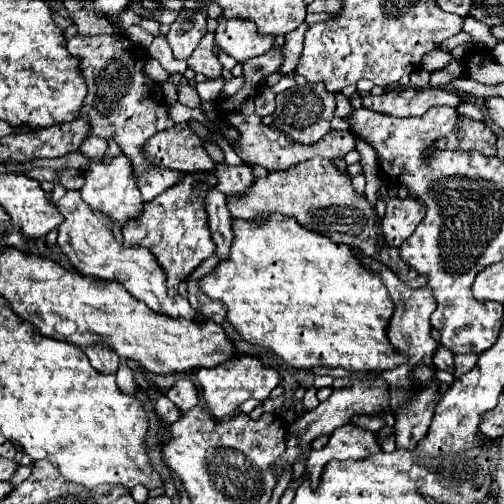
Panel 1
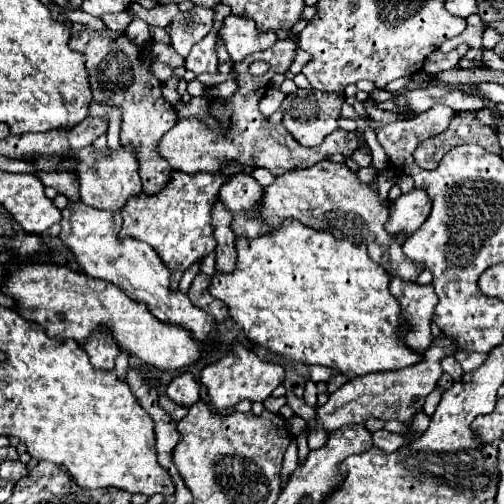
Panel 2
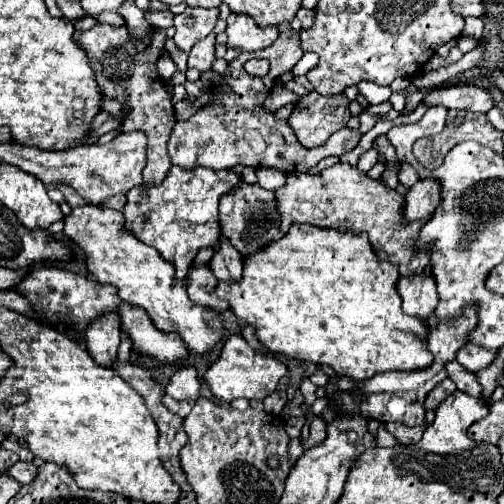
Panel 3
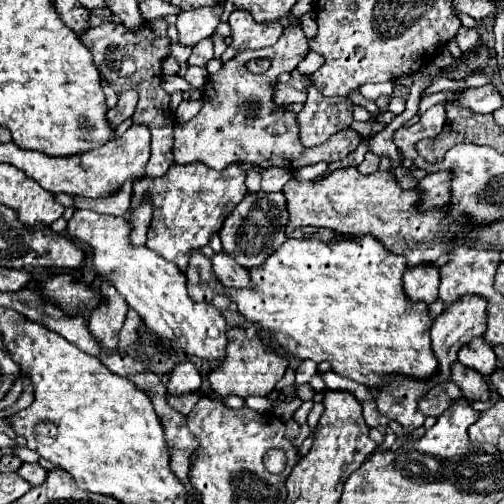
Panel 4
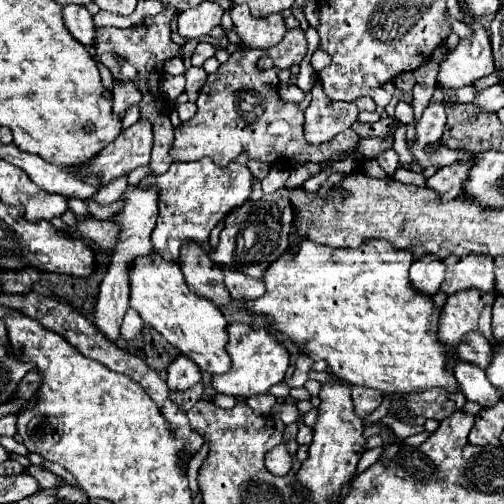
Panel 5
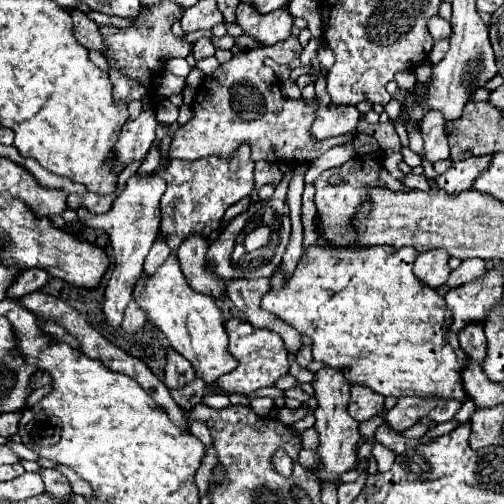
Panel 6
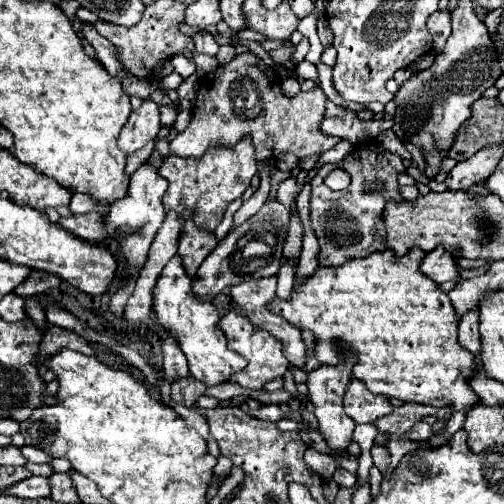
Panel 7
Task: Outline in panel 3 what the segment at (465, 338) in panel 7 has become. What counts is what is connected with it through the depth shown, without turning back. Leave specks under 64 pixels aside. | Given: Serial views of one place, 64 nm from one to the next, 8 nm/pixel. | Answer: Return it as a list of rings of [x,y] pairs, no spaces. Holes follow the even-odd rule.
[[[466,344],[464,348],[458,350],[456,360],[470,372],[480,372],[484,368],[488,368],[488,364],[492,364],[496,352],[488,350],[488,348],[476,348],[476,344]]]

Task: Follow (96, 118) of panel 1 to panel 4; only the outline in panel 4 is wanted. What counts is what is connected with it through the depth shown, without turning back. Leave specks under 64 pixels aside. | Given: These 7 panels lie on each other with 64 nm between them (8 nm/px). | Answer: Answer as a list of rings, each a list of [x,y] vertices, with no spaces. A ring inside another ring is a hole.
[[[164,18],[148,20],[138,30],[128,30],[122,24],[102,24],[98,28],[90,28],[80,36],[82,44],[88,46],[88,50],[94,56],[94,64],[100,70],[100,74],[110,82],[116,90],[128,90],[136,88],[140,94],[136,112],[134,112],[134,124],[146,124],[152,132],[152,156],[146,166],[148,178],[158,178],[166,174],[172,158],[172,120],[170,120],[170,96],[160,86],[160,64],[162,58],[170,54],[170,38],[166,36],[168,22]]]

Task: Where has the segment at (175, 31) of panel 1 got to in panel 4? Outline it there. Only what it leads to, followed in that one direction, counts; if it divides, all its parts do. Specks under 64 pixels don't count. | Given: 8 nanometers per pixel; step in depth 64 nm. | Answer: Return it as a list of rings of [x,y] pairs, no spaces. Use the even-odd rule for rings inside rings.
[[[222,4],[202,6],[202,8],[180,12],[178,22],[176,22],[180,44],[194,46],[200,40],[212,36],[212,32],[220,24],[220,14],[222,14]]]

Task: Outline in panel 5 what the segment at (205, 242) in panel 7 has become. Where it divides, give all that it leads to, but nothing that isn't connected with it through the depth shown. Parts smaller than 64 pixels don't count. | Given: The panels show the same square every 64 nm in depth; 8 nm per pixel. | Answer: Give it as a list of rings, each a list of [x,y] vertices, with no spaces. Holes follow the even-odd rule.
[[[184,244],[184,248],[180,250],[180,268],[188,288],[194,294],[212,300],[216,306],[224,306],[230,302],[230,294],[224,286],[220,268],[210,262],[200,244]]]

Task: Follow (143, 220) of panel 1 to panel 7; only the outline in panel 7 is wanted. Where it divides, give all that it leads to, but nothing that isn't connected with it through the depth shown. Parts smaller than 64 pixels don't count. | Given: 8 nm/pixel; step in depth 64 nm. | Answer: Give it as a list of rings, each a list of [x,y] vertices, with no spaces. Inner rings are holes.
[[[244,136],[234,146],[212,144],[200,158],[180,158],[170,154],[164,158],[158,172],[168,180],[168,190],[164,194],[166,210],[176,210],[182,214],[184,208],[190,208],[194,212],[194,222],[200,228],[214,230],[222,222],[226,206],[240,198],[250,186],[250,178],[258,172],[258,162],[254,158],[250,136]]]

